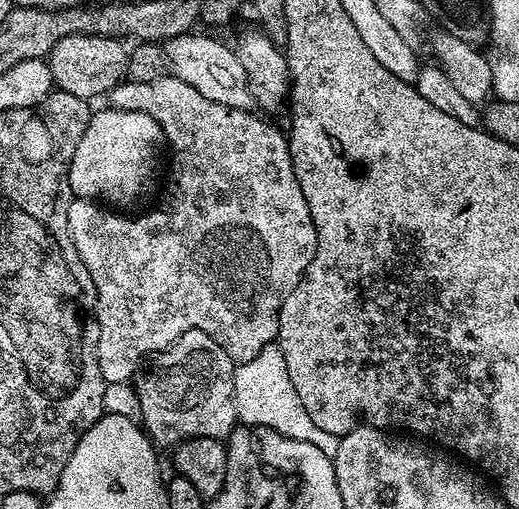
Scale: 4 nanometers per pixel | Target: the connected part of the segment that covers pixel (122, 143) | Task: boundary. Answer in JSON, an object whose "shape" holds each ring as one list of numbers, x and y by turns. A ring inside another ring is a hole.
{"shape":[[108,109,109,111,101,111,98,113,90,114,89,124,83,133,83,137,79,141,79,149,75,149,75,157,71,161,71,169,69,170,69,184,73,190,74,196,79,199,91,199,94,201,104,200,110,208,125,209,128,203,133,203,149,186,153,183,153,174,157,171,157,150,163,147,163,132,161,130,161,122,153,115,148,115,145,111,119,111,116,109]]}

